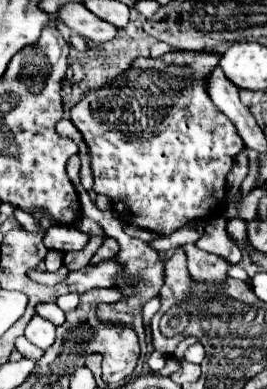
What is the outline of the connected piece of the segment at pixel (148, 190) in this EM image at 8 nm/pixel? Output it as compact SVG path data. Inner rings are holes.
M172 51L172 53L166 53L164 57L158 57L158 59L136 59L134 65L122 73L120 77L116 77L110 85L106 85L104 89L100 91L94 91L94 93L88 93L82 101L78 101L74 107L72 107L72 123L80 129L84 141L88 143L90 147L90 153L92 153L92 161L90 161L90 167L92 167L92 175L94 175L94 191L96 193L102 193L106 195L112 203L114 203L114 211L120 215L120 219L126 223L132 223L136 227L142 227L146 231L152 231L160 237L168 237L172 235L174 231L178 231L178 227L186 227L188 223L194 223L194 221L208 221L210 217L222 213L224 209L224 203L226 203L226 175L228 171L232 169L232 159L238 155L238 151L244 147L240 135L236 133L236 127L230 123L230 119L226 119L224 113L220 113L214 103L210 101L210 97L206 95L206 87L202 83L202 77L208 75L208 71L212 71L214 65L218 65L218 55L214 53L190 53L190 51Z

